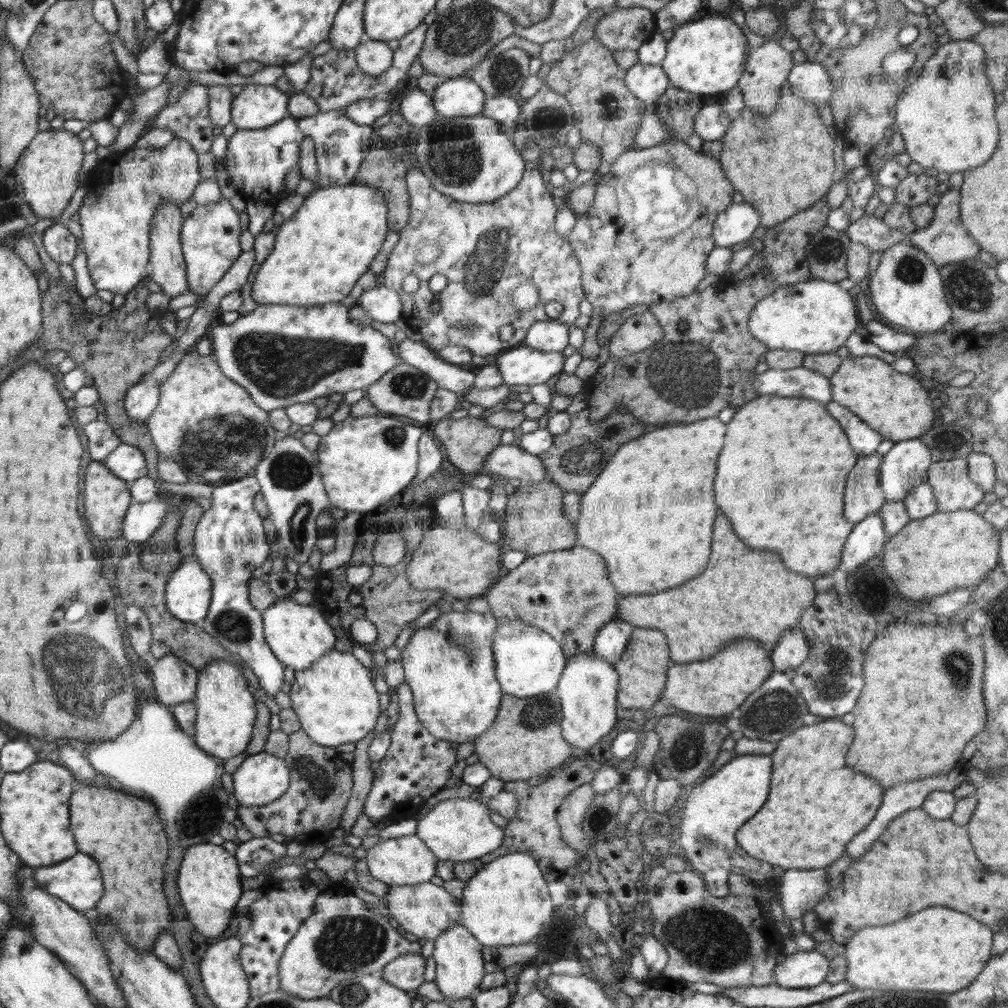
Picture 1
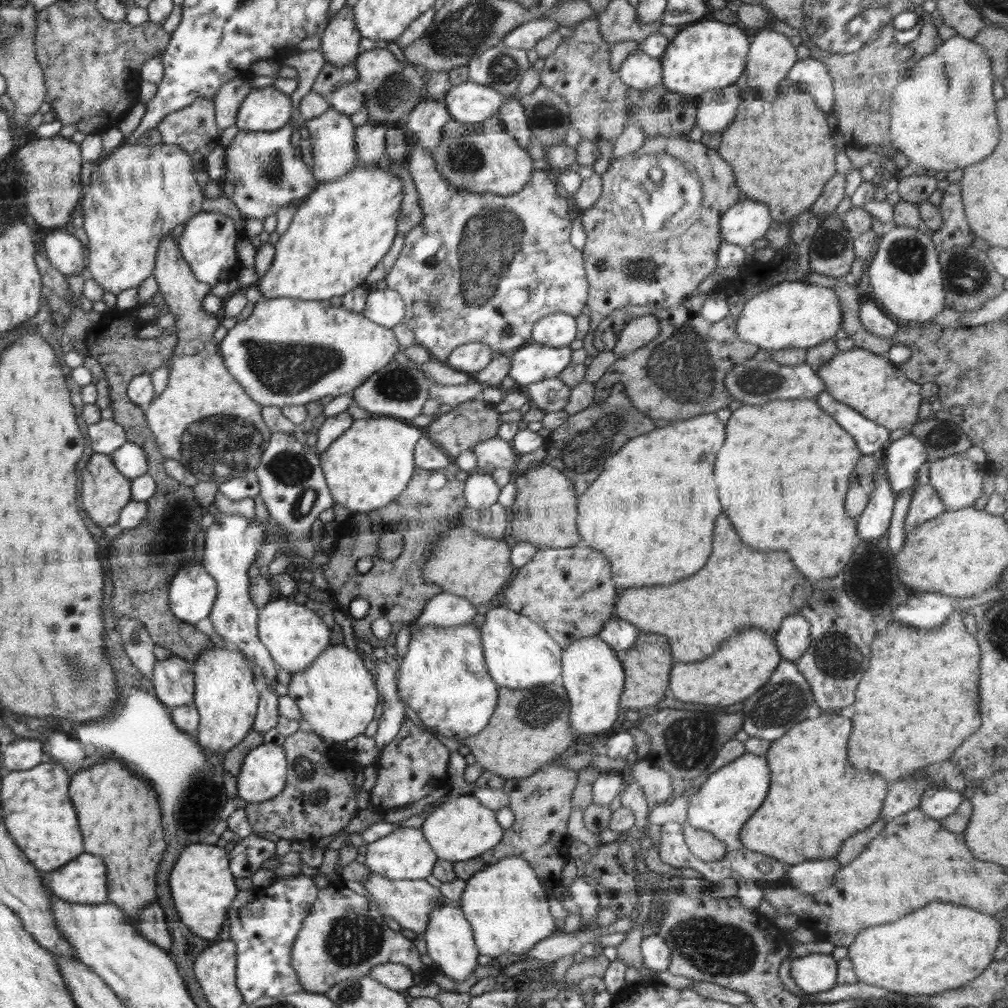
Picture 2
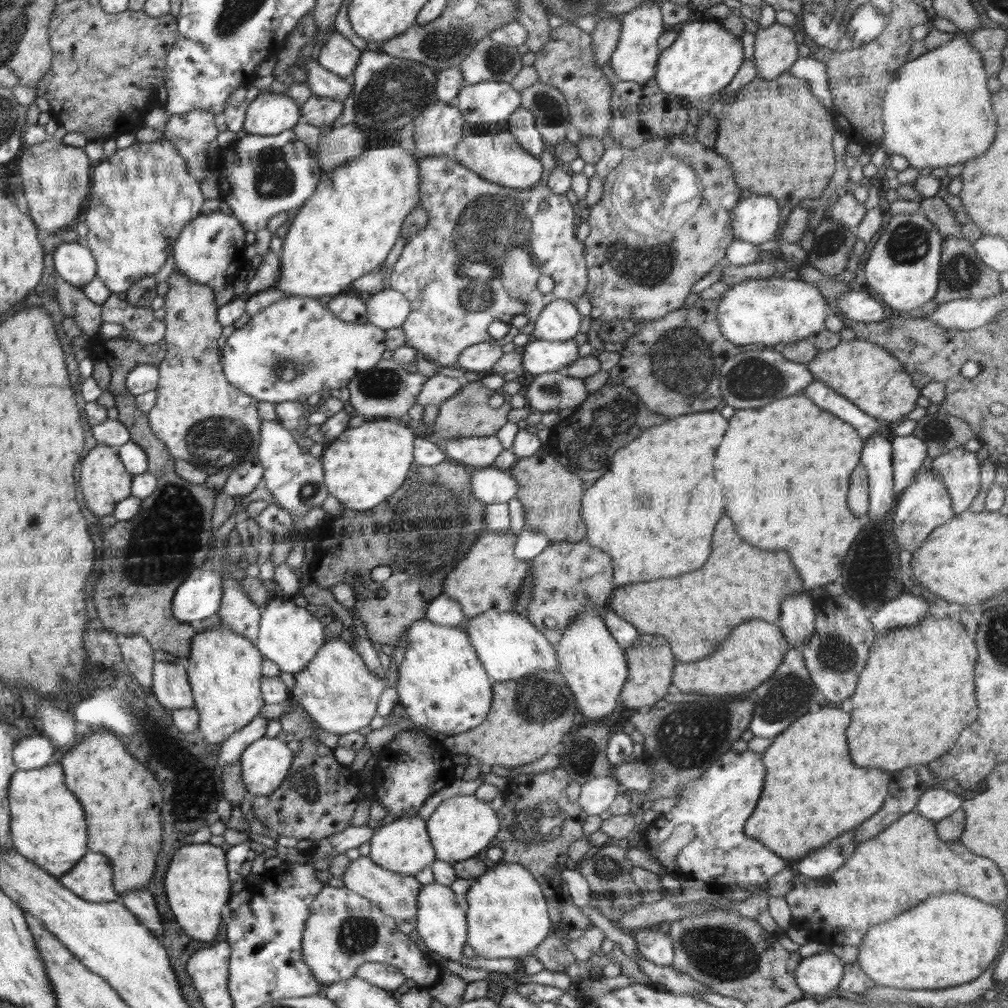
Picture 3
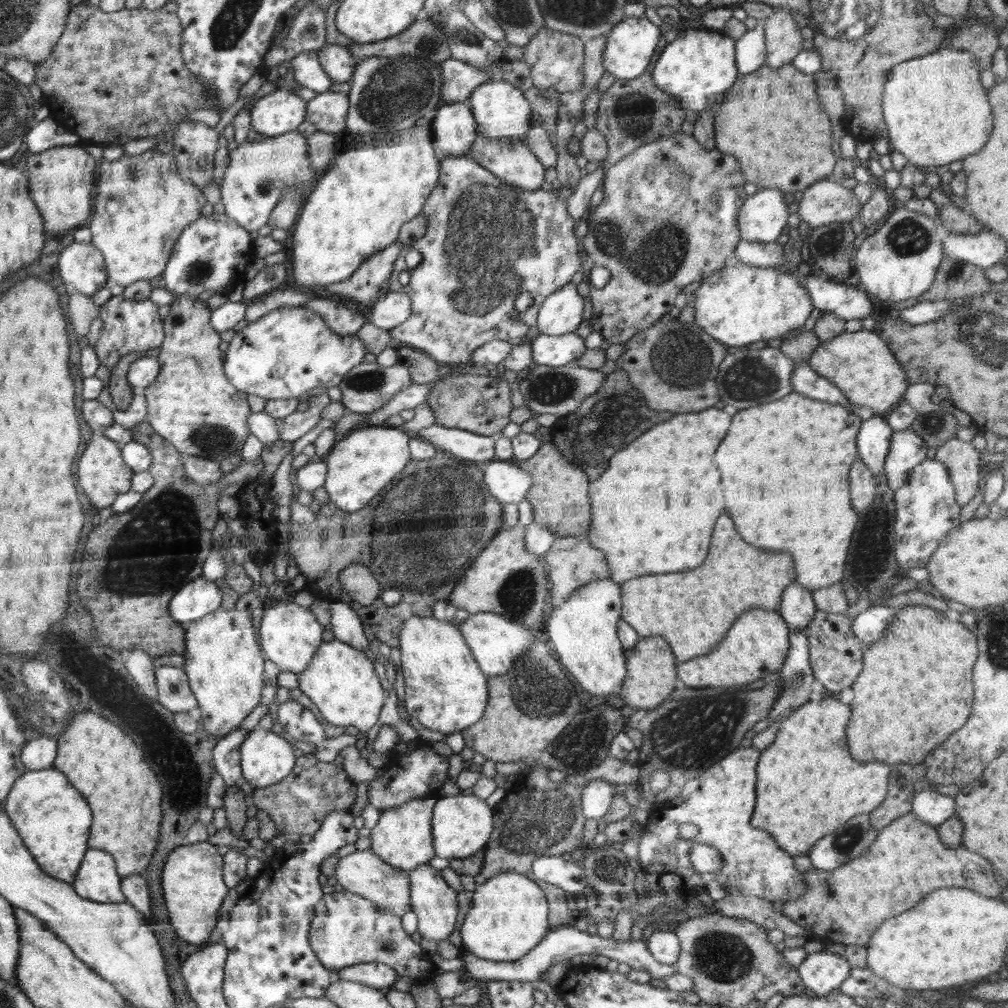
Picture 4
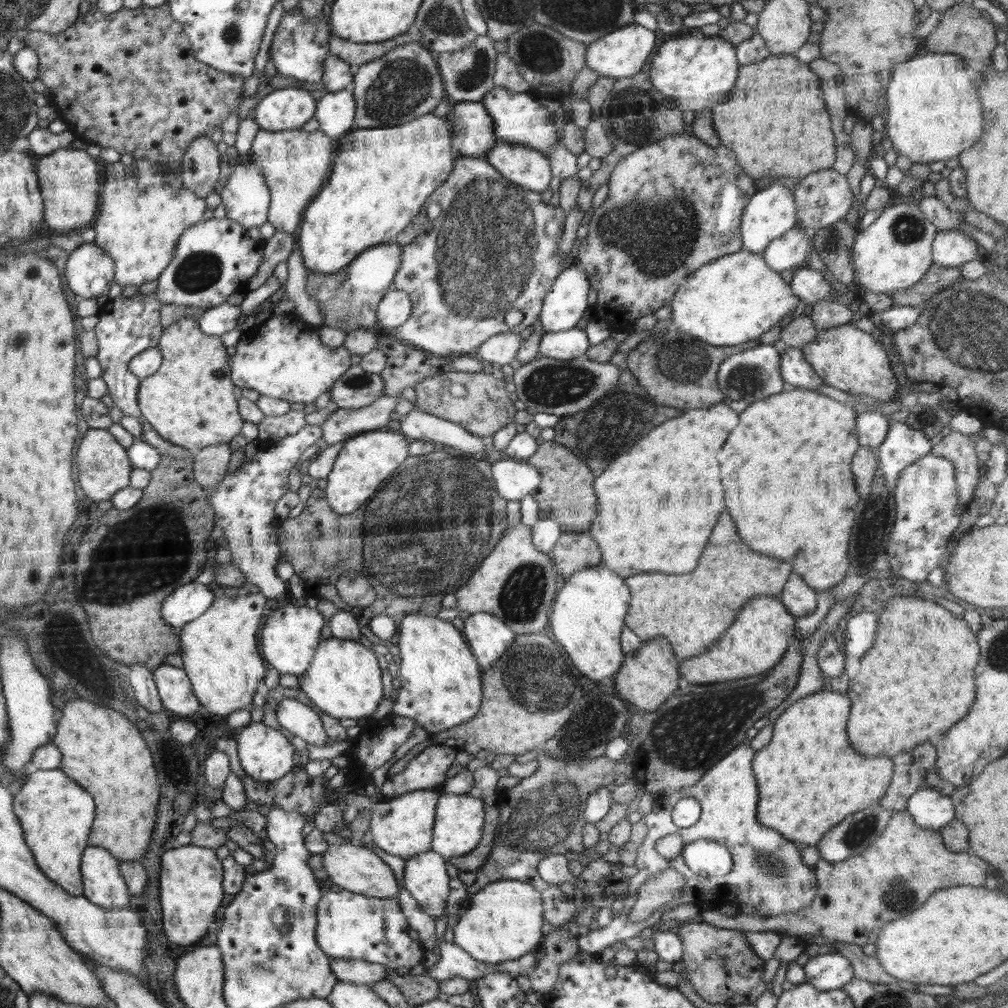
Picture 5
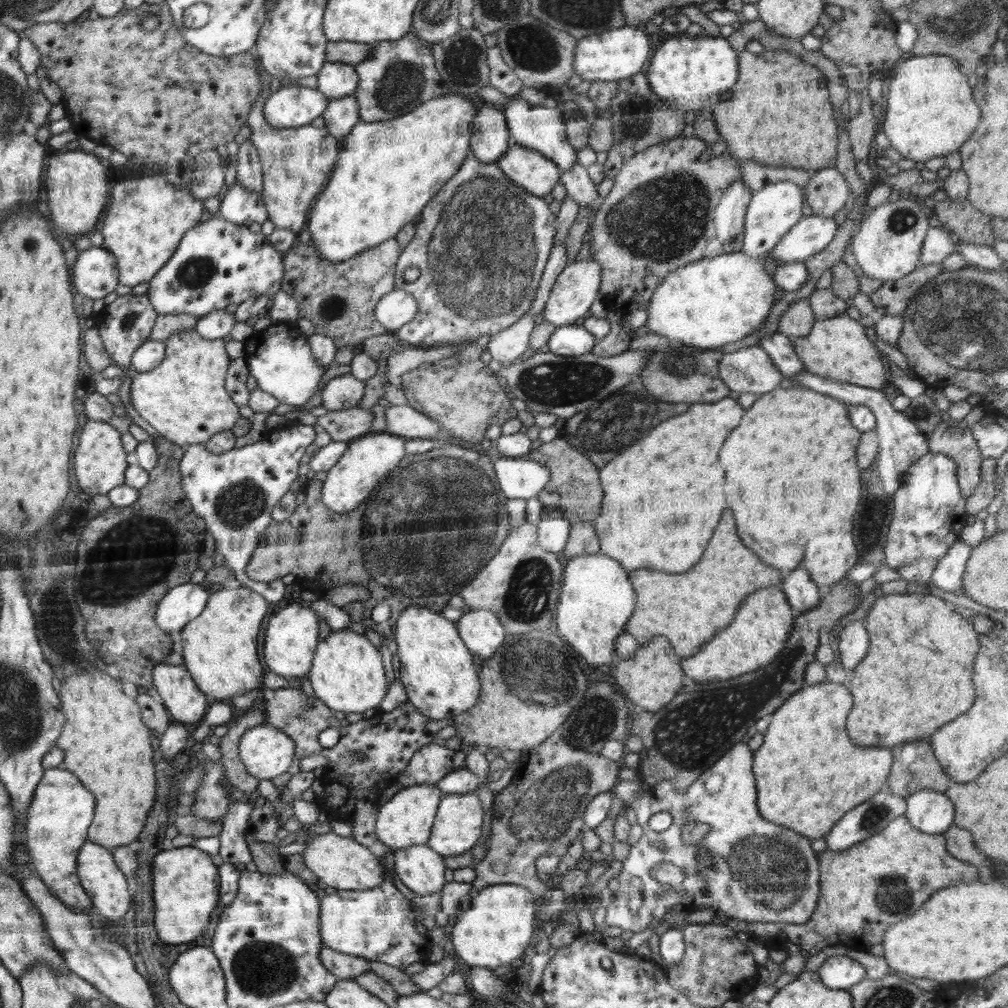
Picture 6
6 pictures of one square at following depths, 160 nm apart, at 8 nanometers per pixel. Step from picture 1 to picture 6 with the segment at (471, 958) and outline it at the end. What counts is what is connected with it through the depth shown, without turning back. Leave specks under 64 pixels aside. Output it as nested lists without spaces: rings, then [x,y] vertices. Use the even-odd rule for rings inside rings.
[[[416,844],[393,853],[394,872],[406,888],[420,897],[440,892],[447,883],[443,861],[444,857],[427,844]]]

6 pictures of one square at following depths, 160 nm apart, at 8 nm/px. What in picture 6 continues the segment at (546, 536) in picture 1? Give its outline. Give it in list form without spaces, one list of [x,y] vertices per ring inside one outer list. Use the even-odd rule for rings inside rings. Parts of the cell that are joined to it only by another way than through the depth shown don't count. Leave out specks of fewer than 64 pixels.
[[[556,437],[541,446],[531,449],[526,458],[546,466],[550,471],[549,481],[537,494],[543,505],[556,508],[566,519],[575,521],[595,520],[601,514],[603,490],[599,479],[599,468],[585,455],[574,450],[566,440]]]

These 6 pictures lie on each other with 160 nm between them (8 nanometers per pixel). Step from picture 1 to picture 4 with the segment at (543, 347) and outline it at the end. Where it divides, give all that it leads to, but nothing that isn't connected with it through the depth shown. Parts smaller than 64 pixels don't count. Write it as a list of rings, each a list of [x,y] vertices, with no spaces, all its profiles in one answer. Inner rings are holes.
[[[569,282],[554,294],[544,299],[537,314],[537,326],[540,334],[560,336],[574,333],[582,324],[584,299],[576,290],[576,285]]]

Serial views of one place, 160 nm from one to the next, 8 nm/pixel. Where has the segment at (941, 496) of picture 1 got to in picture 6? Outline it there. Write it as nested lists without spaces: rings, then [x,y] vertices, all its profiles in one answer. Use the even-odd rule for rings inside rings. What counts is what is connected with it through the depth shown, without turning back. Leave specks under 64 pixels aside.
[[[965,420],[940,421],[937,429],[928,435],[929,450],[952,458],[957,464],[957,481],[962,496],[972,496],[981,482],[981,463],[976,439]]]

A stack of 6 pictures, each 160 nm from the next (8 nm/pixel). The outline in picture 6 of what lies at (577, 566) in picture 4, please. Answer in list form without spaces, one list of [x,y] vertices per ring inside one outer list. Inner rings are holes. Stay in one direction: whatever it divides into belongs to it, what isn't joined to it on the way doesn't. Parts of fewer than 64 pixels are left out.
[[[582,520],[571,523],[571,531],[565,547],[560,552],[561,561],[567,563],[569,560],[582,556],[583,554],[598,554],[599,540],[596,536],[595,521]]]

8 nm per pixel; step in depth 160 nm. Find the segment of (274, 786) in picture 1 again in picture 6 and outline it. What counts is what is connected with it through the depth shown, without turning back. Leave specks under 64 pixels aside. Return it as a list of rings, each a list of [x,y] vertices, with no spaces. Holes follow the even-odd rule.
[[[262,723],[245,730],[239,742],[239,757],[248,774],[271,780],[288,772],[294,760],[294,740],[277,727]]]

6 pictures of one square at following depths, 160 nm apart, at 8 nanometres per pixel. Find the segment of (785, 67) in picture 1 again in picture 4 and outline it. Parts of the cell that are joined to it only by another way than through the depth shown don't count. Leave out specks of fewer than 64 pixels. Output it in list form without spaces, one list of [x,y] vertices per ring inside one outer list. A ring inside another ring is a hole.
[[[782,6],[764,19],[766,62],[770,68],[780,68],[802,50],[804,38],[789,7]]]

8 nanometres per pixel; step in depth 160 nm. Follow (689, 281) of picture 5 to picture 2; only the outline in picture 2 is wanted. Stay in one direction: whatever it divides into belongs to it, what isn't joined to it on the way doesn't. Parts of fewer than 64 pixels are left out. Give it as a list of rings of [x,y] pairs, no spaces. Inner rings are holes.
[[[784,281],[746,302],[736,320],[736,334],[740,340],[758,346],[761,353],[769,354],[790,347],[808,350],[822,345],[836,338],[841,324],[840,301],[831,288],[804,281]]]

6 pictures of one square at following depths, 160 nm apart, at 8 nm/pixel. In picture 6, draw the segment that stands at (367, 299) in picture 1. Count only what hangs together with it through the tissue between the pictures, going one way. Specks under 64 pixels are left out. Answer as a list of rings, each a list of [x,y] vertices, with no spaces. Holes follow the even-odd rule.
[[[395,288],[377,302],[375,320],[388,332],[396,332],[412,321],[417,310],[416,299],[411,294]]]

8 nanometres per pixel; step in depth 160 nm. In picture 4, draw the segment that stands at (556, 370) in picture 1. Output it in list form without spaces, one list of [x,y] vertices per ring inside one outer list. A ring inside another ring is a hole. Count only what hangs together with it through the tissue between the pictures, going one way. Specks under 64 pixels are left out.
[[[575,333],[560,336],[542,335],[531,343],[536,365],[564,366],[575,362],[586,352],[584,339]]]

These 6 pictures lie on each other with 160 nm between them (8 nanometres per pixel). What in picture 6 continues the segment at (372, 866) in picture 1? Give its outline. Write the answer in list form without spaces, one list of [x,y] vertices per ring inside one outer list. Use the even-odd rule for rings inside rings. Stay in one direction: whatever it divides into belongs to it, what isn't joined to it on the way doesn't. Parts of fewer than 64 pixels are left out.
[[[416,784],[400,789],[393,798],[379,807],[375,824],[378,841],[389,846],[393,851],[416,844],[426,845],[443,795],[437,786],[432,784]]]

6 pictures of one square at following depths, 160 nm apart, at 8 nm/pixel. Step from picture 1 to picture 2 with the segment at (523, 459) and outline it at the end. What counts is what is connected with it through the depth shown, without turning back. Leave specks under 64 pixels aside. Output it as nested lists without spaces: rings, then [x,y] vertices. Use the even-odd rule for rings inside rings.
[[[499,436],[477,444],[472,450],[478,460],[477,471],[491,473],[496,468],[514,471],[520,458],[514,451],[511,441],[503,440]]]

